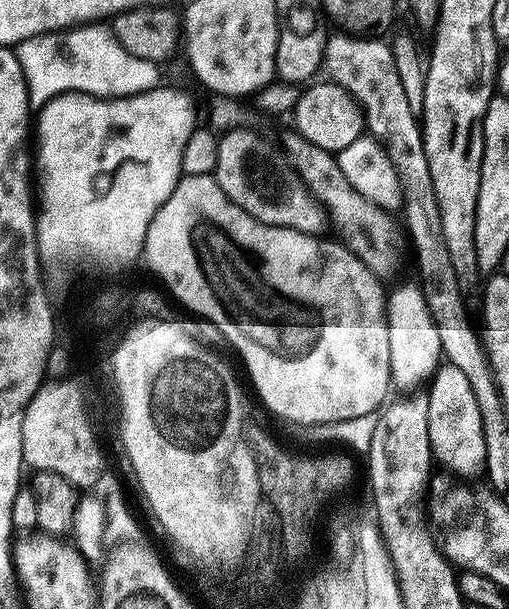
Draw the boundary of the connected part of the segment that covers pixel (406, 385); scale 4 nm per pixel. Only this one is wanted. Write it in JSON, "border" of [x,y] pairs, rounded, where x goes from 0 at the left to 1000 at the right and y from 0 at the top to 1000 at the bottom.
{"border":[[[798,466],[764,481],[758,496],[762,534],[762,575],[766,576],[766,629],[794,647],[839,629],[864,603],[870,589],[864,548],[845,521],[841,502],[829,488],[827,471]]]}

